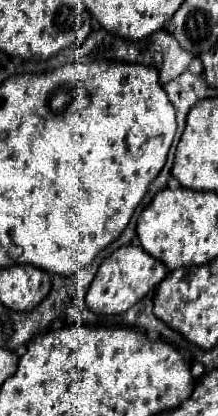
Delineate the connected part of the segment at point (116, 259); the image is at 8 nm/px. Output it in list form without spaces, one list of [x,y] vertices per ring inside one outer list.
[[[123,245],[119,249],[115,249],[111,255],[107,255],[95,275],[95,279],[89,285],[87,291],[87,307],[93,313],[123,313],[129,307],[133,307],[139,299],[143,299],[167,273],[167,267],[151,257],[149,253],[145,253],[139,245]]]

